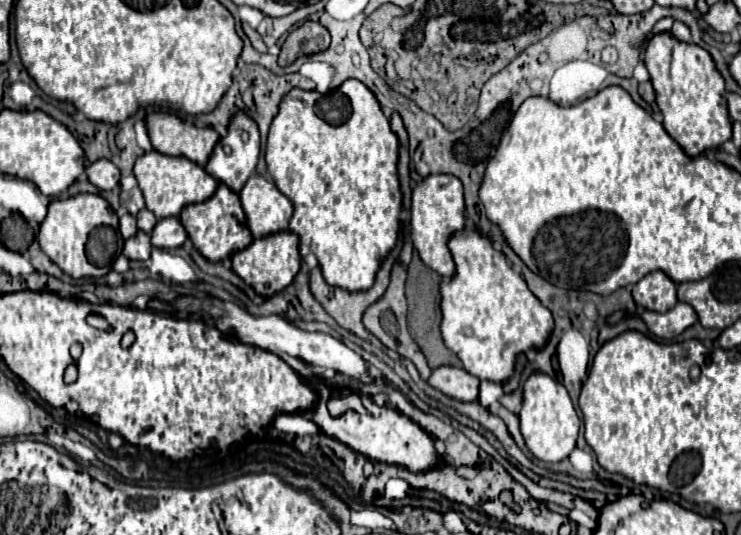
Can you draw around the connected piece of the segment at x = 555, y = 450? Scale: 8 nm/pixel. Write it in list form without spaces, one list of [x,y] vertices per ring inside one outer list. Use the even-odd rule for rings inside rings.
[[[536,370],[524,382],[522,410],[518,418],[520,418],[520,432],[524,436],[524,442],[538,460],[560,462],[574,450],[580,430],[580,418],[574,410],[568,390],[558,380],[550,378],[546,372]]]

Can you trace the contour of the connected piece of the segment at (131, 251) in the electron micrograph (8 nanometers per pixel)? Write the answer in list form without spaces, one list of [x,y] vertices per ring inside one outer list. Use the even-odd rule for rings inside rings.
[[[142,230],[136,232],[136,236],[128,238],[124,242],[124,248],[122,248],[122,254],[130,260],[146,260],[150,256],[150,250],[152,250],[152,244],[150,244],[150,236]]]

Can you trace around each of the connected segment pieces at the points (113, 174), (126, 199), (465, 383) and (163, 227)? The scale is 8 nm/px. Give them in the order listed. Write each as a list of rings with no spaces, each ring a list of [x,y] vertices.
[[[100,158],[86,166],[88,180],[100,190],[112,190],[120,182],[120,170],[106,158]]]
[[[134,186],[132,190],[122,190],[120,194],[120,204],[130,212],[130,214],[138,214],[142,208],[144,208],[144,198],[142,198],[142,192],[138,186]]]
[[[438,366],[432,370],[432,376],[428,378],[428,384],[444,392],[446,396],[462,402],[472,402],[478,398],[478,384],[480,380],[466,372],[464,368],[456,366]]]
[[[168,216],[156,222],[150,236],[152,236],[152,244],[158,248],[178,248],[186,240],[186,230],[176,216]]]

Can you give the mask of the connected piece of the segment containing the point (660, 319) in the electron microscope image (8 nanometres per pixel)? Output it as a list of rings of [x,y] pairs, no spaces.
[[[678,302],[672,310],[664,312],[664,314],[646,310],[646,312],[640,312],[640,316],[646,322],[646,326],[650,328],[650,332],[664,340],[680,336],[686,328],[690,328],[698,320],[696,310],[692,306],[688,306],[686,302]]]

